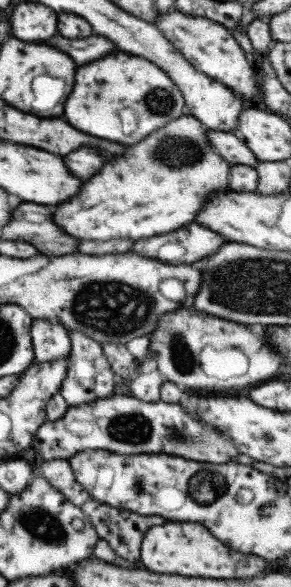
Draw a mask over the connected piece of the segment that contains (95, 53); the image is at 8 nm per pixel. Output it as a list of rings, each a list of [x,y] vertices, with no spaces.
[[[90,35],[84,39],[58,37],[58,39],[46,41],[46,43],[52,43],[58,49],[62,49],[64,53],[68,53],[78,65],[86,65],[88,61],[96,61],[117,50],[116,44],[112,43],[112,40],[104,36],[100,37],[100,35]]]

